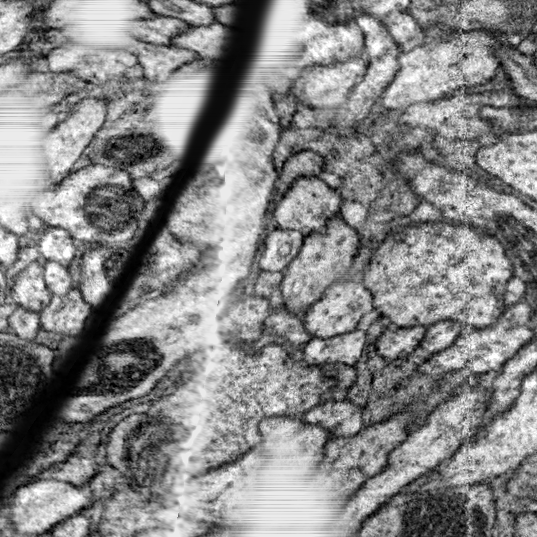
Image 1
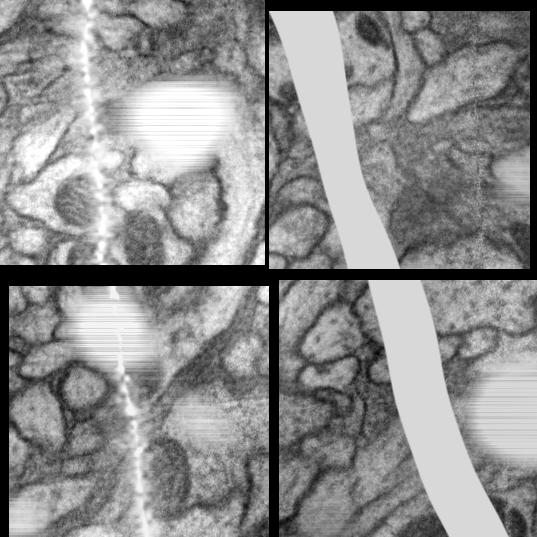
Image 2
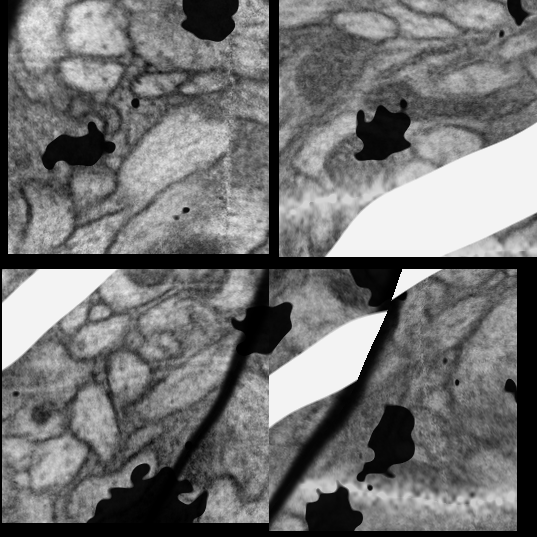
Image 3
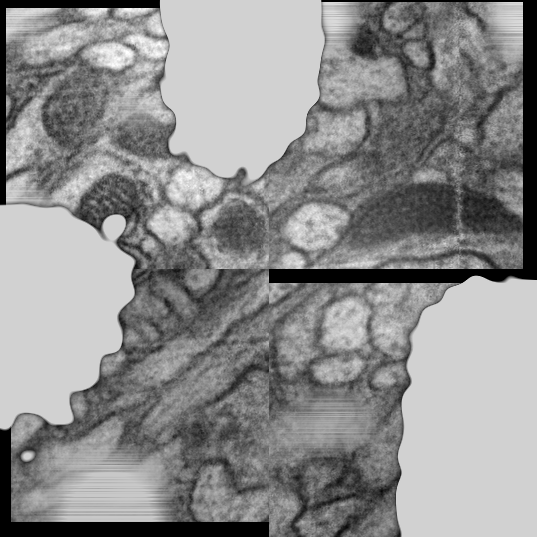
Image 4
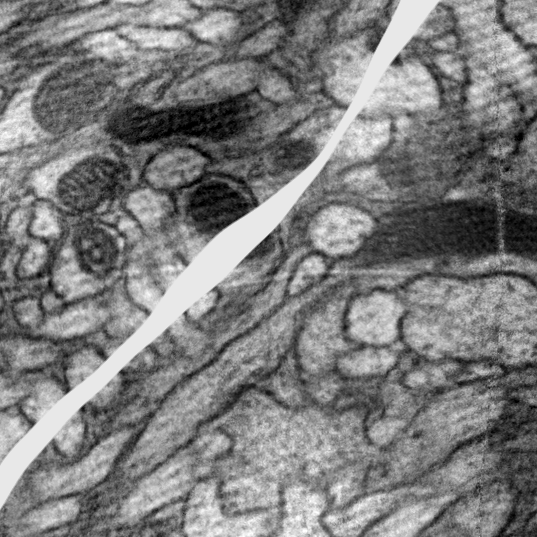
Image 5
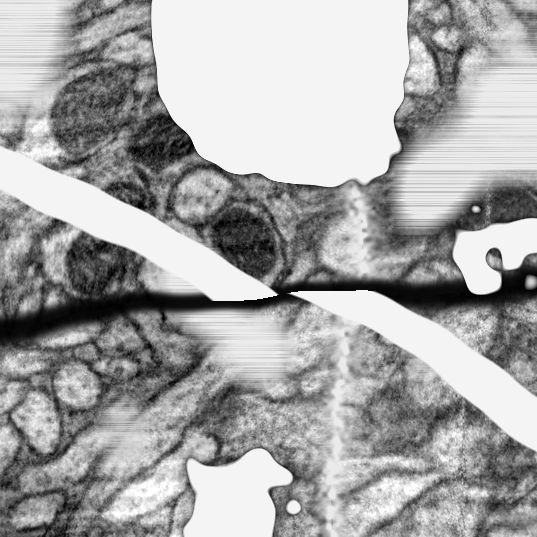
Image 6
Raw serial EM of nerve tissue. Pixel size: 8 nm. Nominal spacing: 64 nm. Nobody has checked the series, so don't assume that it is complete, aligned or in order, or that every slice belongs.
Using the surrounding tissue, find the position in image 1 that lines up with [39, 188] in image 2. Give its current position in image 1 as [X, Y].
[65, 197]

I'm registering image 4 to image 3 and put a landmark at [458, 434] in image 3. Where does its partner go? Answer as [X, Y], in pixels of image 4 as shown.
[479, 159]

